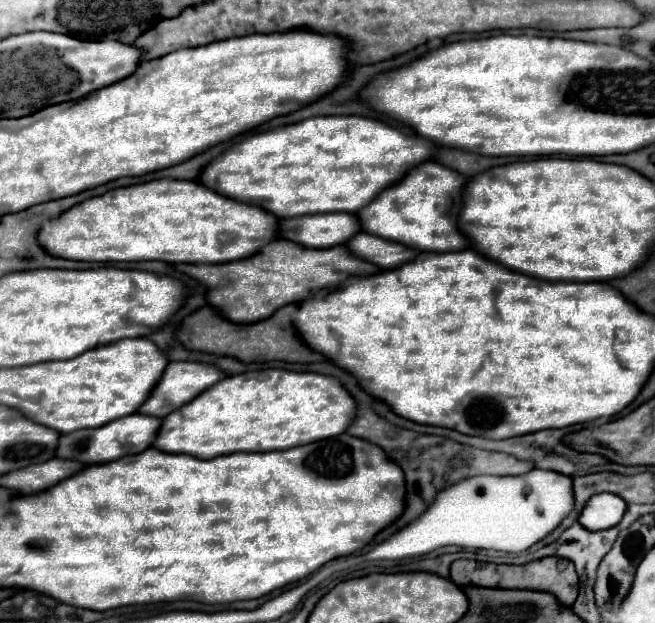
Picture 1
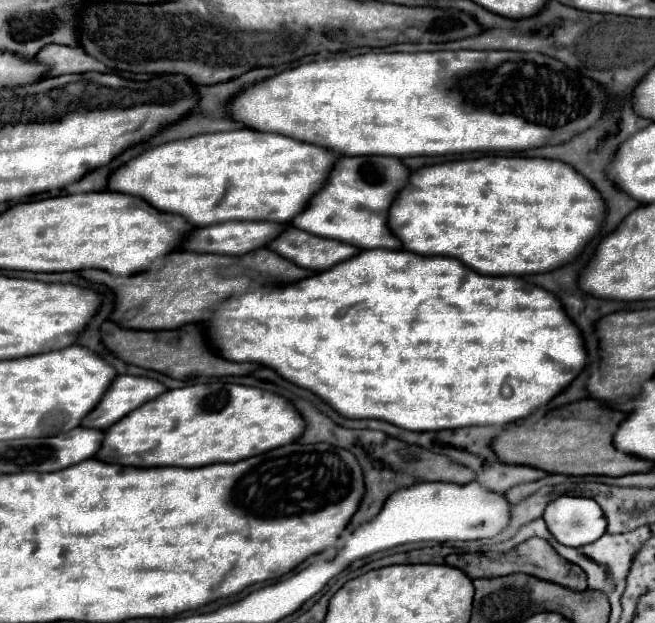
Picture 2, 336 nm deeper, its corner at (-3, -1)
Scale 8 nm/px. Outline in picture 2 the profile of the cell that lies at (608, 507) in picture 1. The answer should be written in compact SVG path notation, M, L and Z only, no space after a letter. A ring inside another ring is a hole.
M557 497L547 505L543 519L551 535L567 547L589 545L607 531L601 507L587 497Z

